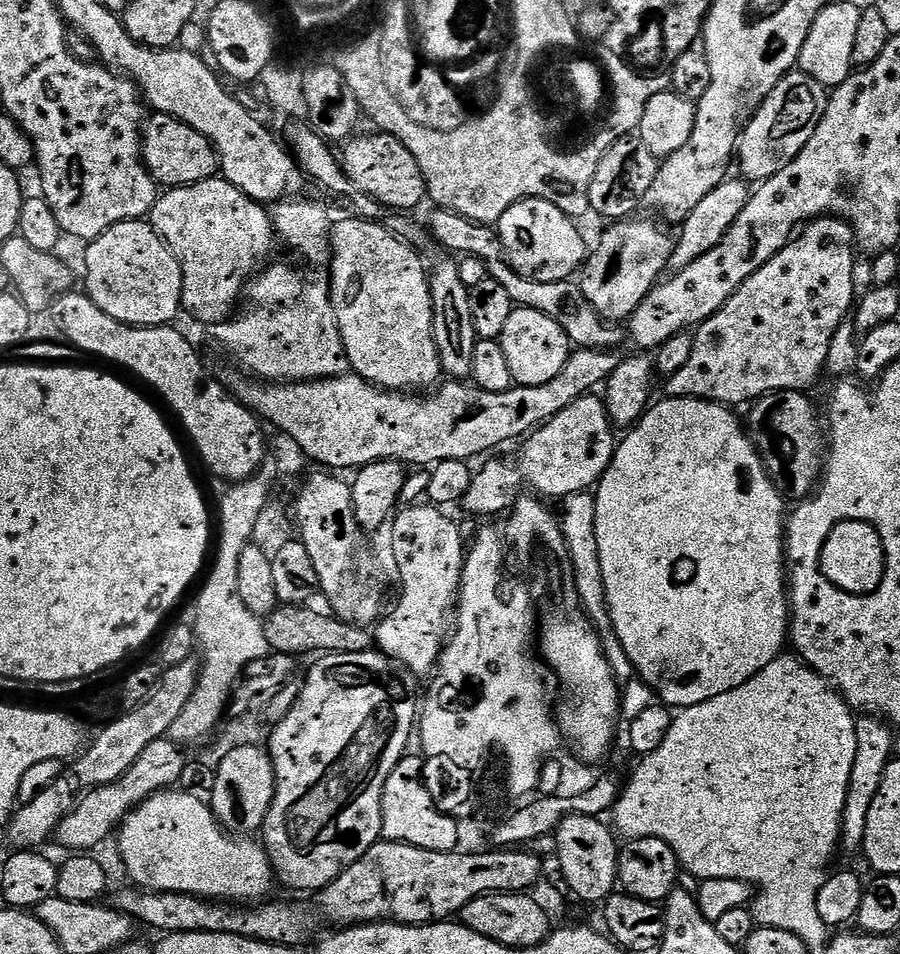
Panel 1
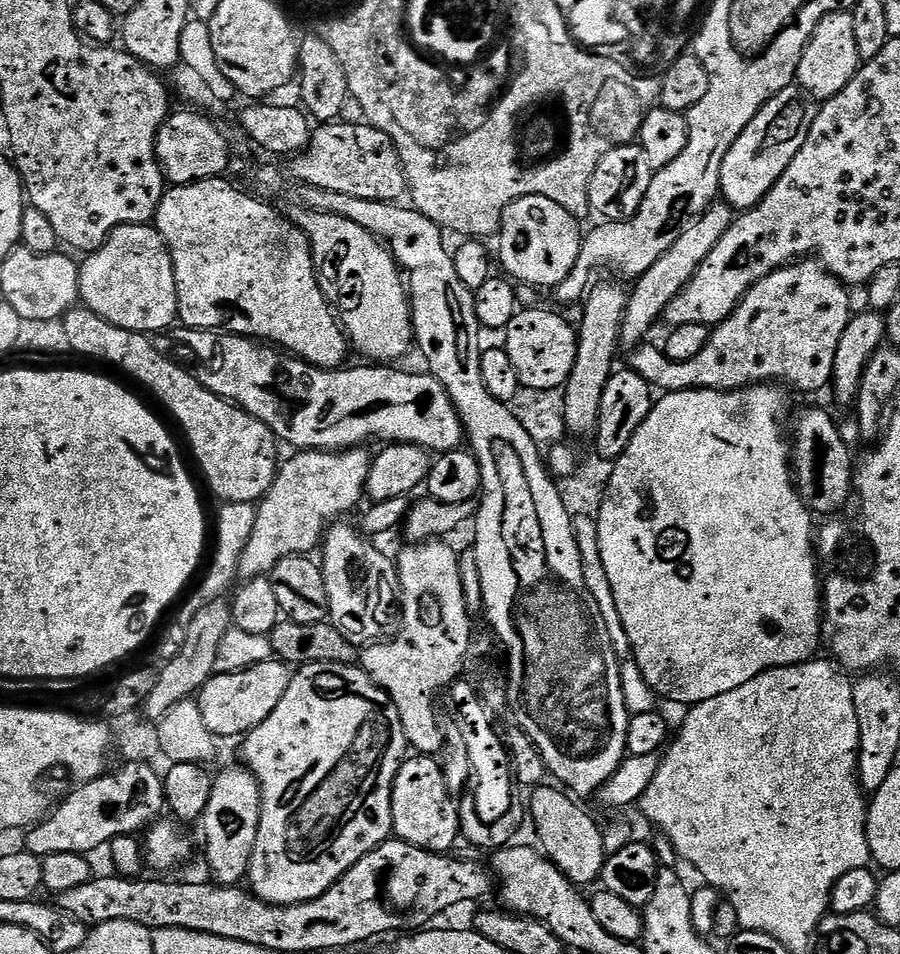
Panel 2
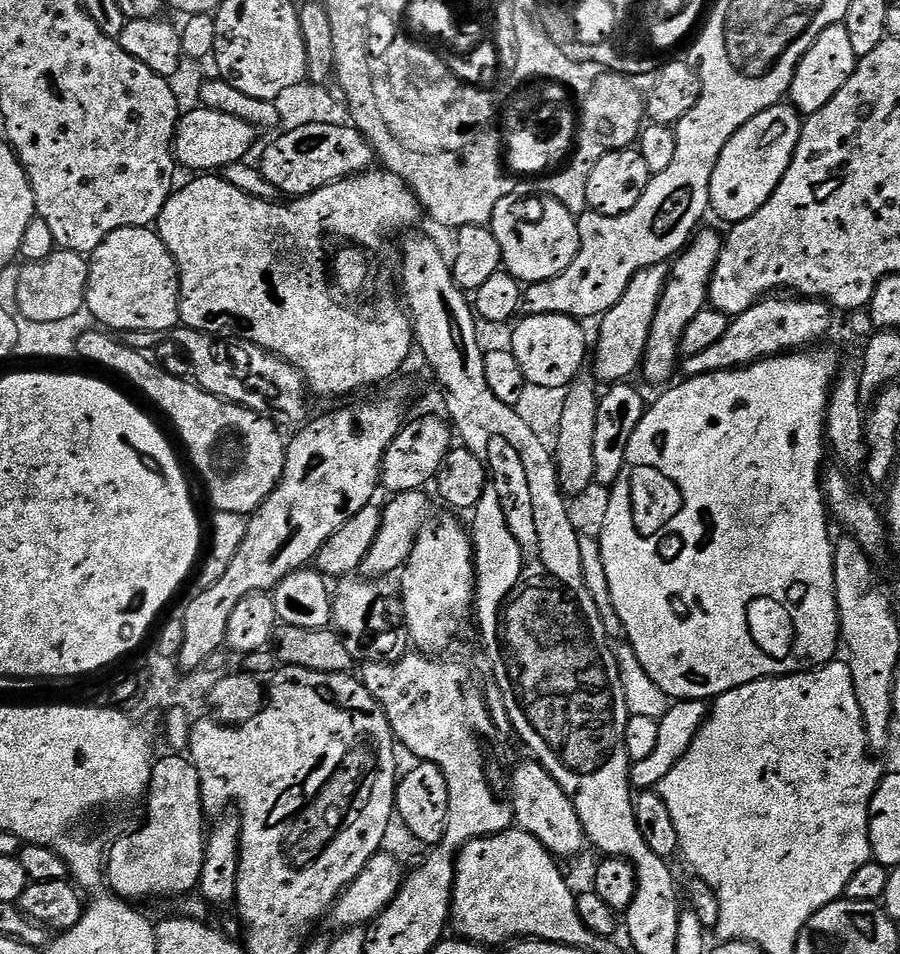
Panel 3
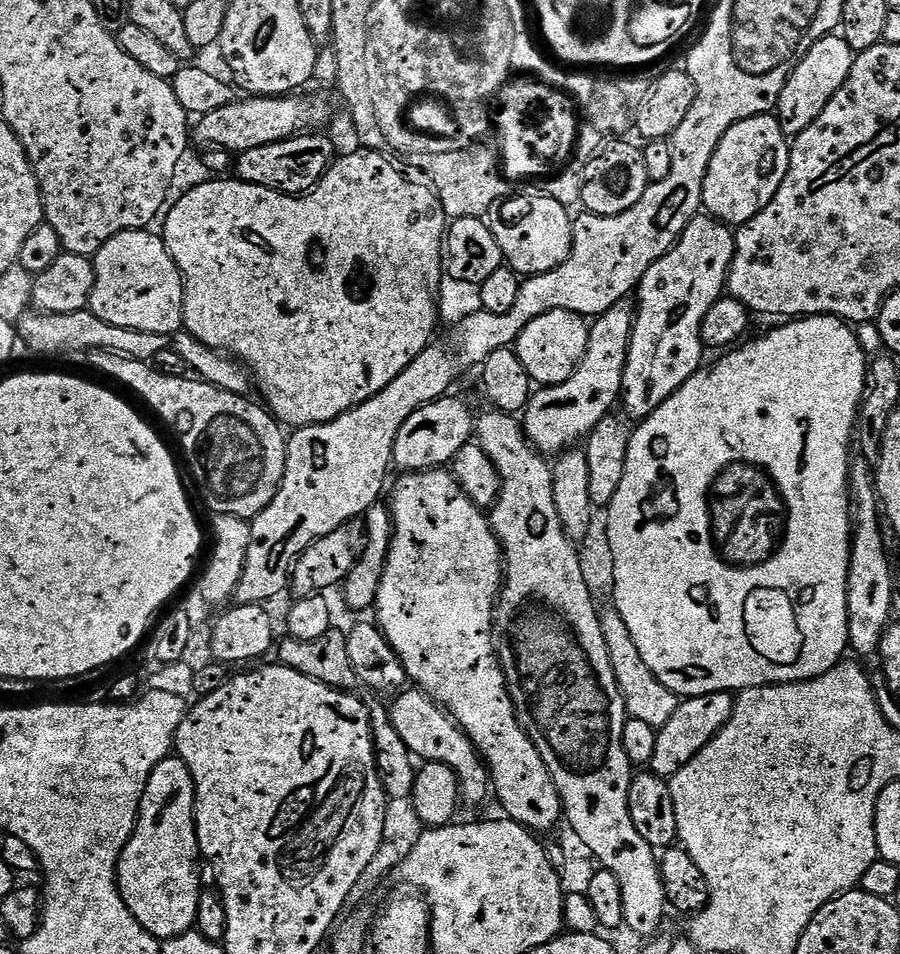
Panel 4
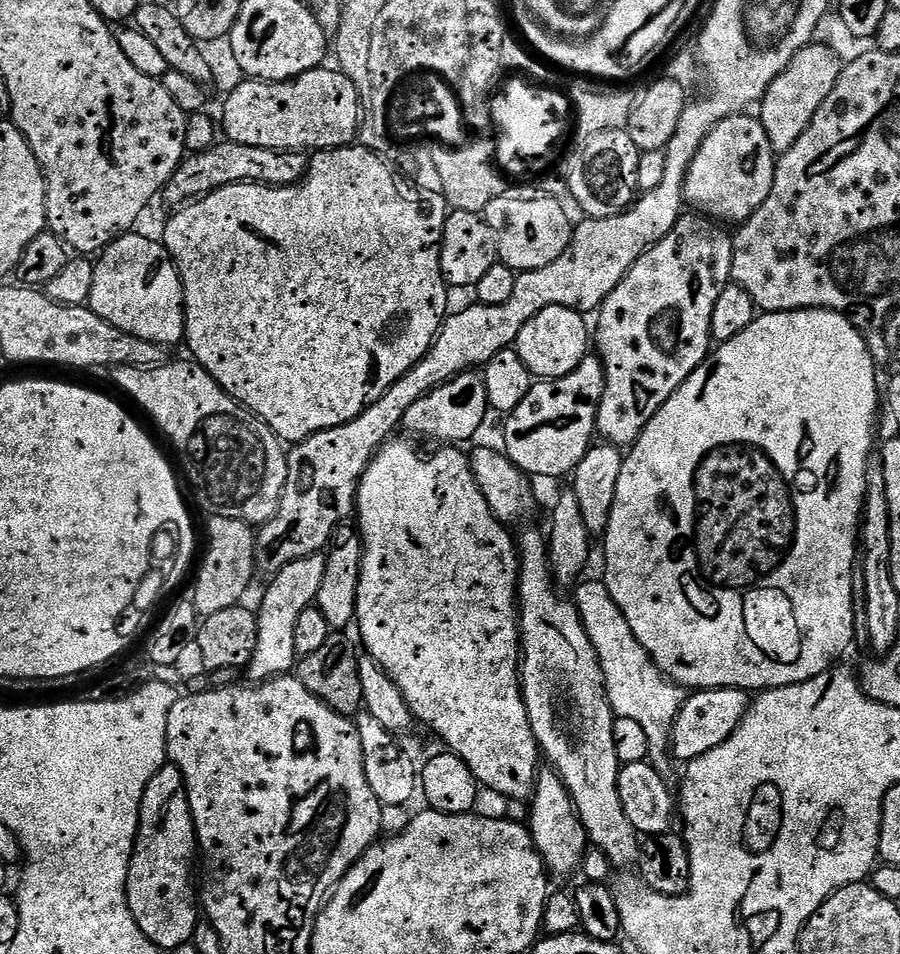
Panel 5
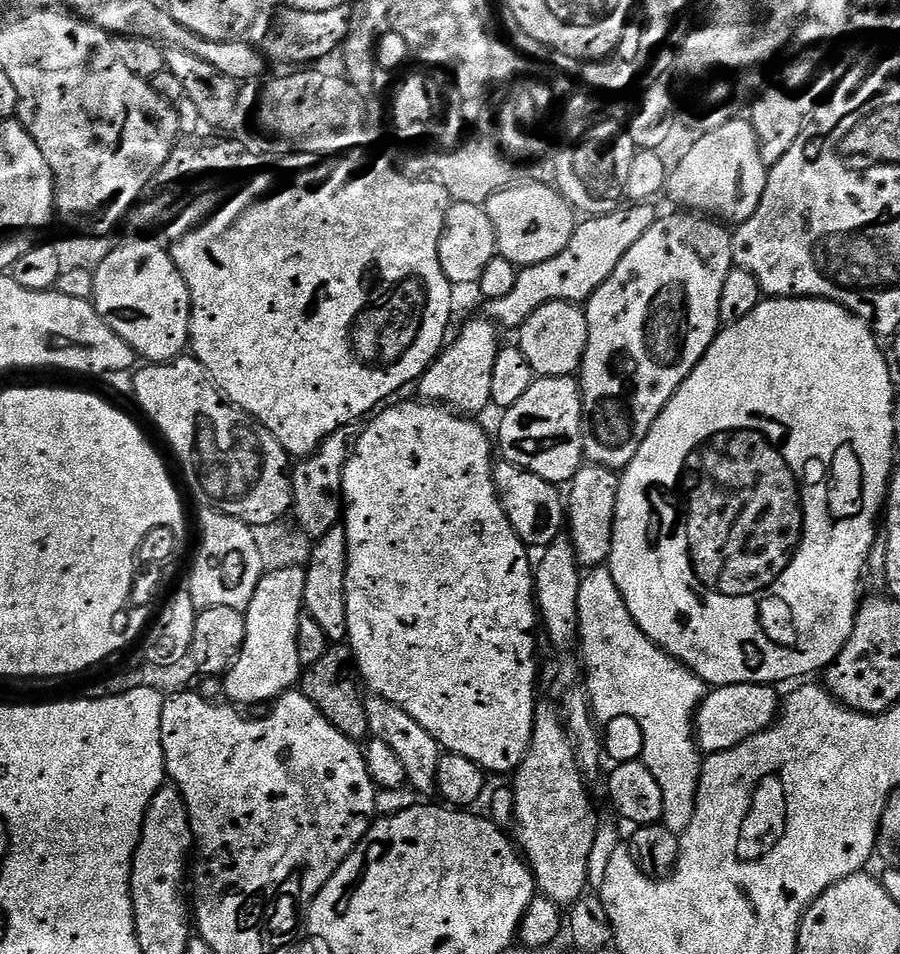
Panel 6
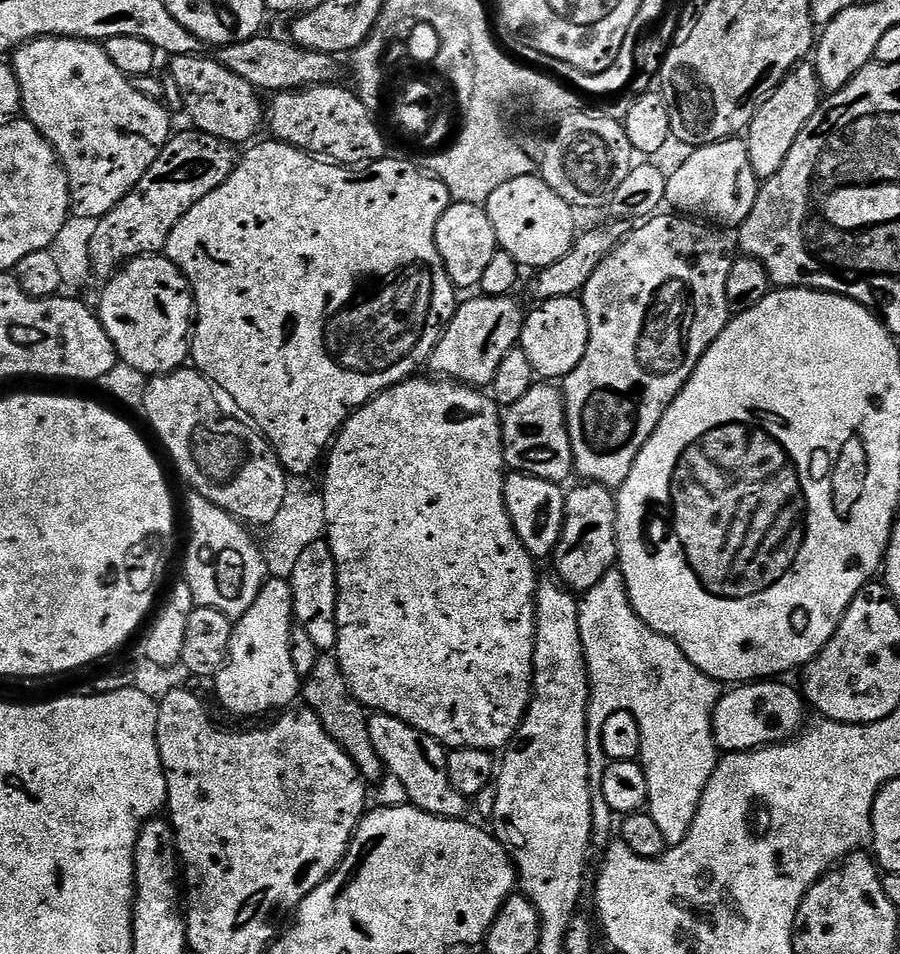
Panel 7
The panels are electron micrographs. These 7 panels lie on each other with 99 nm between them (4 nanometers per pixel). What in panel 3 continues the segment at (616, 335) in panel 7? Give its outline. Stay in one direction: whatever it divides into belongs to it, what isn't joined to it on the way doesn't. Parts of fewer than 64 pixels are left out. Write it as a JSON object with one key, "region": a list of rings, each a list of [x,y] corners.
{"region":[[[704,226],[693,235],[688,247],[671,261],[668,281],[654,314],[654,324],[650,326],[650,338],[646,342],[642,365],[642,376],[644,372],[650,383],[667,385],[667,380],[678,372],[678,365],[682,360],[680,343],[684,341],[686,326],[690,326],[694,314],[698,314],[709,303],[708,284],[725,243],[723,235],[719,236],[714,229]]]}

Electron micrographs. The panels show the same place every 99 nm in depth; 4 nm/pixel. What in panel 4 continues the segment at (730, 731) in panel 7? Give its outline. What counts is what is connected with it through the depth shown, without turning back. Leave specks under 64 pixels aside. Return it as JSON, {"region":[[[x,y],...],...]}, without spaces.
{"region":[[[715,692],[681,699],[670,722],[666,722],[666,726],[662,726],[656,733],[658,742],[654,745],[654,758],[650,765],[651,773],[663,778],[678,774],[678,770],[682,770],[686,762],[693,760],[722,731],[726,722],[730,722],[730,714],[735,705],[733,693],[730,692]]]}

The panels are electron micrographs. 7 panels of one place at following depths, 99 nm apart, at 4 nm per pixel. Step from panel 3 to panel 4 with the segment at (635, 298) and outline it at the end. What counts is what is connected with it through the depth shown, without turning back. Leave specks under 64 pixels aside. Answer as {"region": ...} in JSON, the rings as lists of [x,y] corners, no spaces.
{"region":[[[628,298],[619,300],[610,310],[595,317],[588,330],[586,354],[574,374],[570,374],[566,382],[549,384],[533,391],[532,399],[522,413],[522,427],[529,444],[537,452],[547,453],[548,444],[544,440],[560,440],[556,444],[557,453],[569,451],[570,445],[579,445],[598,426],[598,422],[615,409],[612,408],[615,404],[617,407],[624,390],[624,367],[633,319],[634,304]]]}

